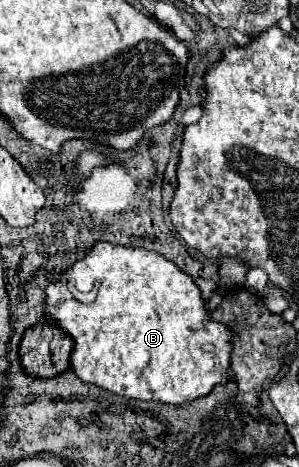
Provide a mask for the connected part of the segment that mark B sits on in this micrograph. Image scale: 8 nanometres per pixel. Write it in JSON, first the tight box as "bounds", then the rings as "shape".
{"bounds":[19,242,235,404],"shape":[[[95,242],[91,250],[99,250],[99,296],[95,298],[95,302],[83,304],[73,298],[65,280],[47,286],[45,316],[51,320],[43,316],[37,324],[27,328],[19,346],[21,364],[27,374],[47,378],[61,374],[69,368],[71,356],[71,368],[81,380],[125,398],[165,404],[185,404],[197,400],[201,396],[207,396],[217,384],[229,382],[227,372],[231,368],[231,340],[235,332],[231,332],[231,328],[227,328],[225,324],[211,320],[201,290],[189,274],[179,270],[179,266],[171,264],[161,254],[149,252],[145,248]]]}

